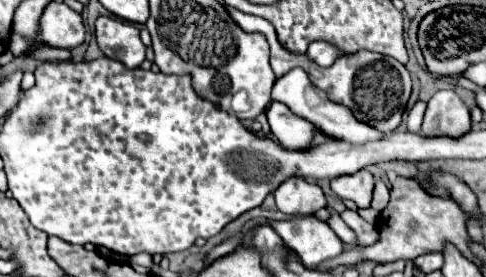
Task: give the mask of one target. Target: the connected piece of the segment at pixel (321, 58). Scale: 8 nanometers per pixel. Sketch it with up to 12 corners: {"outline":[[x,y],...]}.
{"outline":[[323,40],[309,44],[307,56],[319,66],[333,66],[345,52]]}

